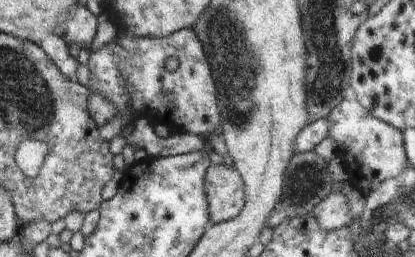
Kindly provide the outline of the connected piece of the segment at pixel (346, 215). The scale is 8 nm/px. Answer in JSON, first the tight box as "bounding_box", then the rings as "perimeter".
{"bounding_box":[313,191,351,231],"perimeter":[[[334,191],[326,196],[313,210],[317,226],[326,231],[336,231],[351,226],[349,203],[341,192]]]}

